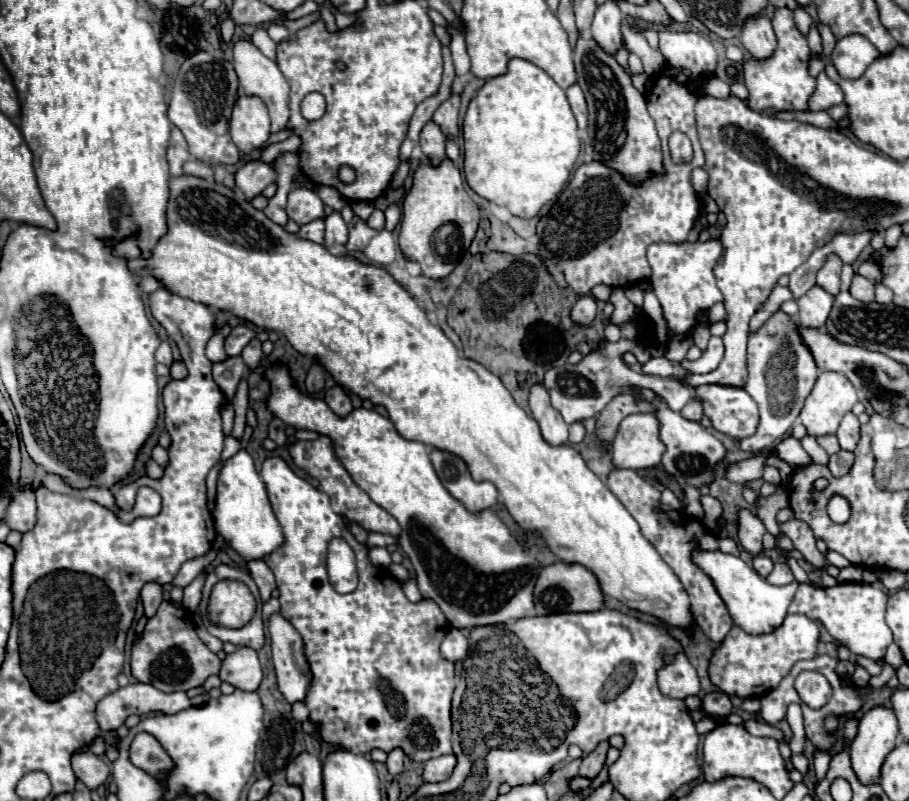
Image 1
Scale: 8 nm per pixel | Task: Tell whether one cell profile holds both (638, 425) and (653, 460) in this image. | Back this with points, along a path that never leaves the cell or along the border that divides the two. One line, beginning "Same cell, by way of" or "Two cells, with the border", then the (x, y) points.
Same cell, by way of (647, 443)

